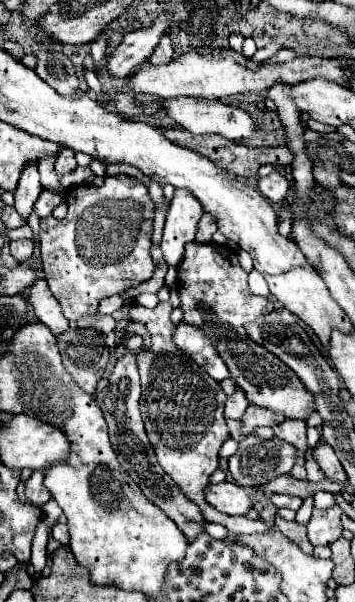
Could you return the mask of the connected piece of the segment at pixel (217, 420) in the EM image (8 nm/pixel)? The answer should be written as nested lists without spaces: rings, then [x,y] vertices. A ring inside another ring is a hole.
[[[159,302],[155,308],[133,304],[127,308],[127,318],[141,322],[151,334],[151,348],[137,354],[137,366],[141,374],[141,414],[147,436],[155,448],[157,460],[163,470],[179,484],[179,488],[193,500],[209,522],[223,524],[231,534],[261,534],[269,526],[263,520],[249,520],[245,516],[233,518],[217,512],[205,502],[205,488],[209,488],[209,476],[219,466],[221,444],[231,438],[227,422],[223,418],[223,404],[227,394],[221,384],[213,380],[201,366],[185,356],[173,342],[177,324],[171,322],[171,304]]]

